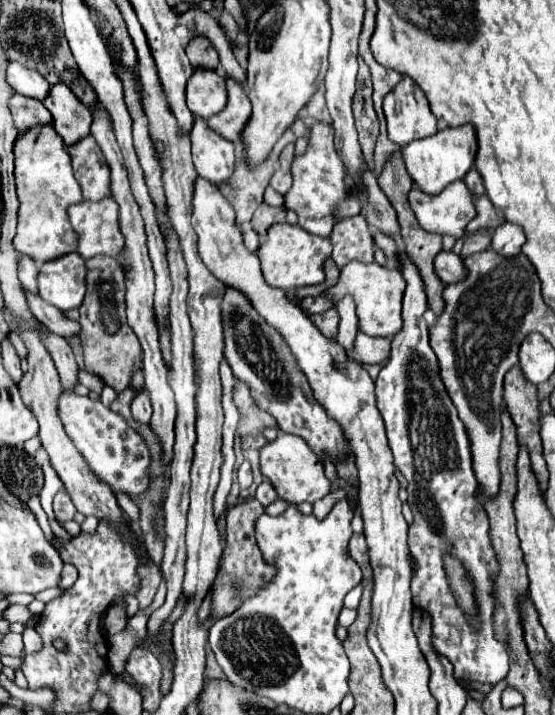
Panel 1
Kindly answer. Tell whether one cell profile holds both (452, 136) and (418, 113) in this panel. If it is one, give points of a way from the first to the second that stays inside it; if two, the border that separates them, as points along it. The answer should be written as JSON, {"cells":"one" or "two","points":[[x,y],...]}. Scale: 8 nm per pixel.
{"cells":"two","points":[[403,147],[407,146],[411,141],[430,137],[438,130]]}

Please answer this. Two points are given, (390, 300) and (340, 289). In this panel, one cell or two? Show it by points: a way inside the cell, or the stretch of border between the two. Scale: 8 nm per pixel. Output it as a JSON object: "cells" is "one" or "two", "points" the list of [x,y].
{"cells":"one","points":[[395,290],[372,282]]}

